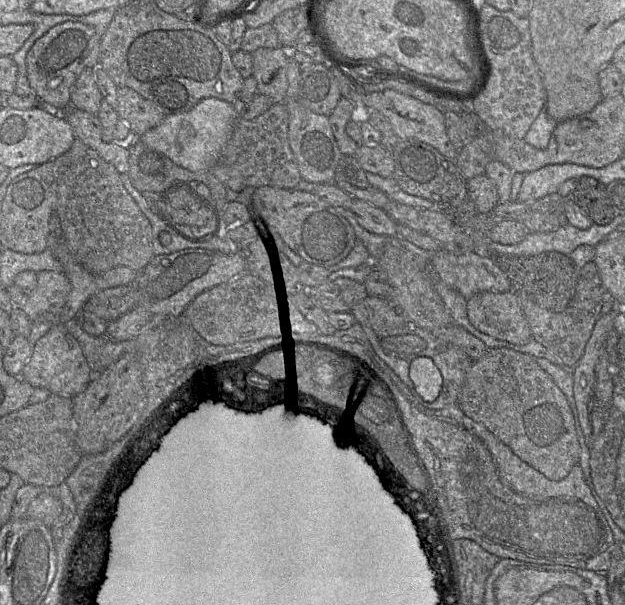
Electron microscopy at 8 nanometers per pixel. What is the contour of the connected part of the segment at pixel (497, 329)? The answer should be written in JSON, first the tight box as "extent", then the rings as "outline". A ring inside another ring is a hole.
{"extent":[466,291,531,344],"outline":[[[483,291],[466,299],[469,322],[480,332],[512,344],[525,344],[531,329],[512,291]]]}

